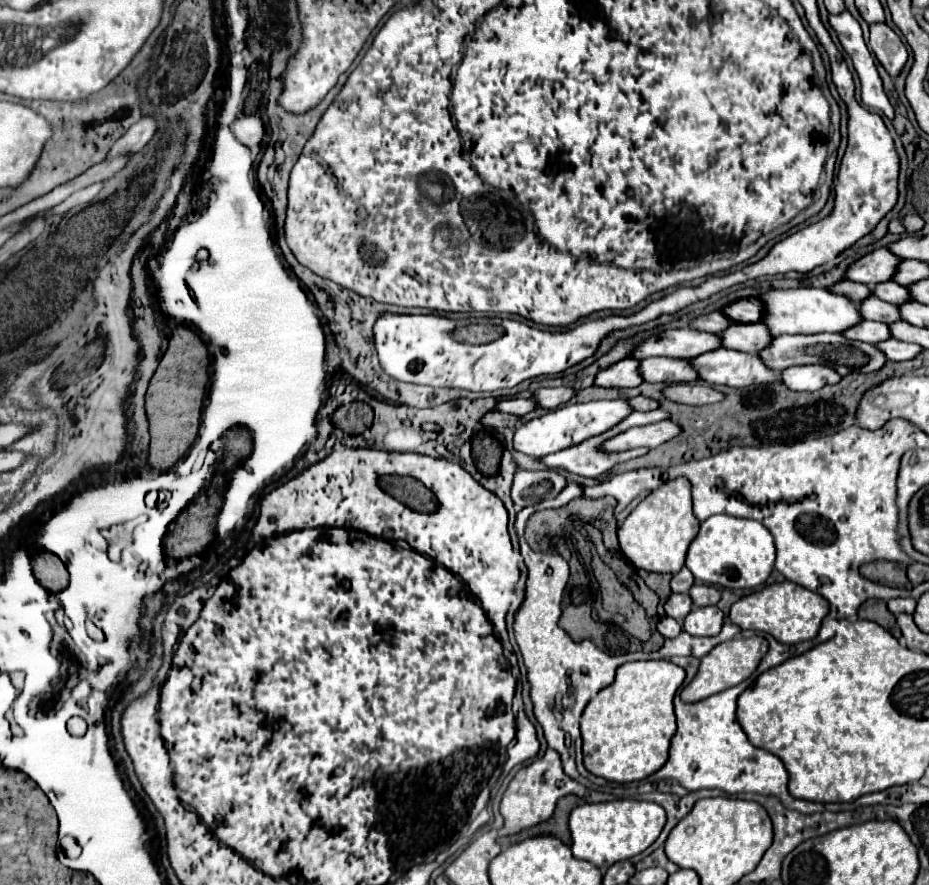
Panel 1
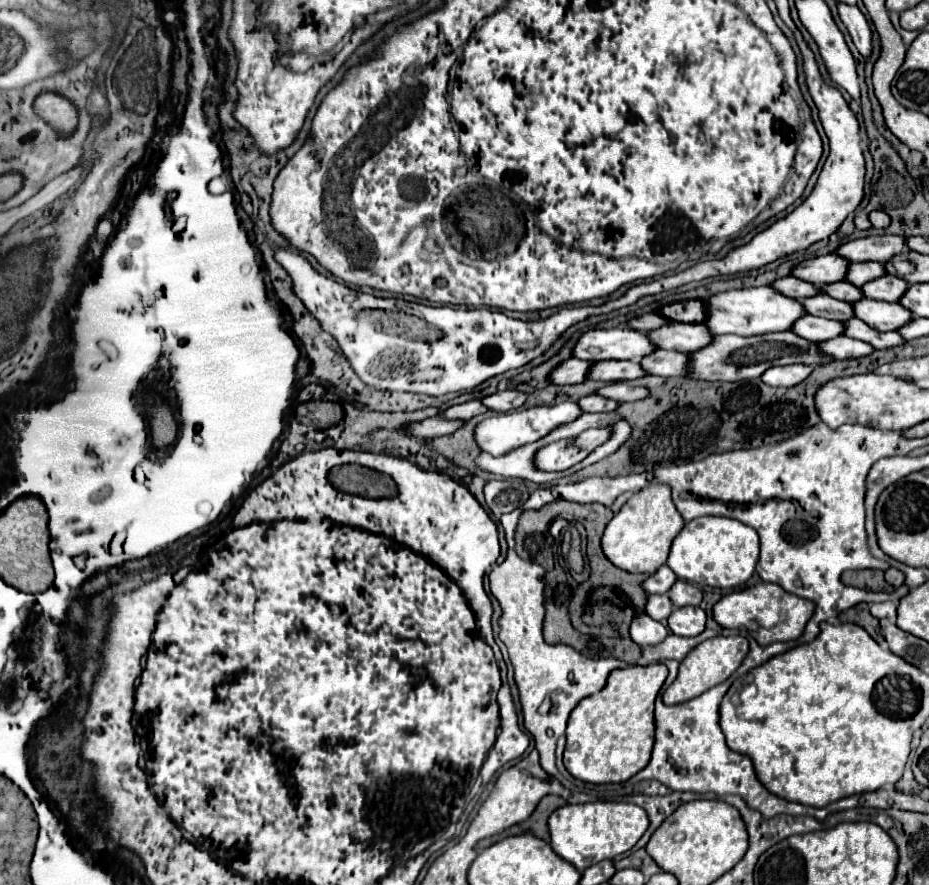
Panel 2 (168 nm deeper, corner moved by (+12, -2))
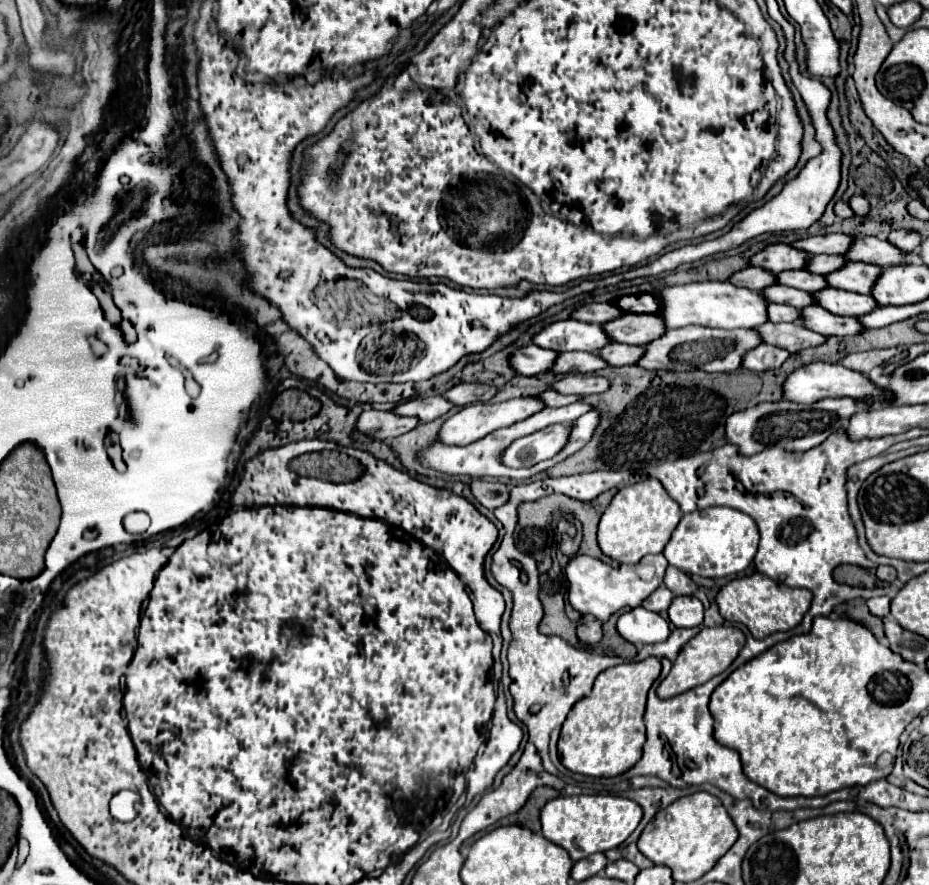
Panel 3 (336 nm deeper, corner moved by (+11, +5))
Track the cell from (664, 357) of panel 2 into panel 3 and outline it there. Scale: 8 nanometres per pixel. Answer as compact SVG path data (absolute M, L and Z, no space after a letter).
M610 343L610 345L604 345L602 349L598 349L598 355L612 367L636 365L636 357L640 357L640 347Z

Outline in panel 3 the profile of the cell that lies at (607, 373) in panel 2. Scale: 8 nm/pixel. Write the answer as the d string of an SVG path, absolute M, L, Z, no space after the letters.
M558 353L552 373L594 373L598 369L606 367L606 361L596 357L596 353Z

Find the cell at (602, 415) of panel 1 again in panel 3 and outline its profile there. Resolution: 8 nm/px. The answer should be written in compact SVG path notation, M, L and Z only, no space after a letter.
M518 397L518 399L508 399L502 403L472 403L472 405L462 407L458 413L454 413L452 417L448 417L442 423L442 427L438 431L438 441L446 443L446 445L468 445L500 427L508 427L512 423L522 421L522 419L530 417L532 413L538 413L540 409L544 409L544 403L534 397Z

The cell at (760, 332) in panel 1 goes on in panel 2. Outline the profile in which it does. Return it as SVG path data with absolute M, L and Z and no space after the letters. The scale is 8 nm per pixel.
M673 322L659 330L649 332L651 340L659 344L663 350L679 350L679 352L697 352L711 344L713 334L705 324L681 324Z

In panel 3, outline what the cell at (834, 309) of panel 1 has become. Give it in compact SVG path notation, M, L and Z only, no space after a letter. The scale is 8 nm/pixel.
M700 281L686 285L670 285L662 287L656 293L660 301L660 311L656 315L662 317L664 325L670 327L686 327L686 325L702 325L712 329L752 329L768 321L766 317L766 301L758 291L750 291L744 287L736 287L728 281Z

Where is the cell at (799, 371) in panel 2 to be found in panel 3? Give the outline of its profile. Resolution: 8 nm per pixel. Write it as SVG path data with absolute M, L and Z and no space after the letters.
M758 345L754 349L750 349L748 353L742 355L742 365L744 369L750 371L764 371L764 369L776 369L780 367L786 359L788 359L788 351L784 349L776 349L774 345Z

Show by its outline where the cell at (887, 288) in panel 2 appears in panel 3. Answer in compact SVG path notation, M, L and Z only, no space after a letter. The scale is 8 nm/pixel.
M848 261L844 267L824 275L826 283L836 289L852 291L852 293L868 293L868 285L876 279L876 273L880 273L880 267L868 265L868 263L852 263Z

